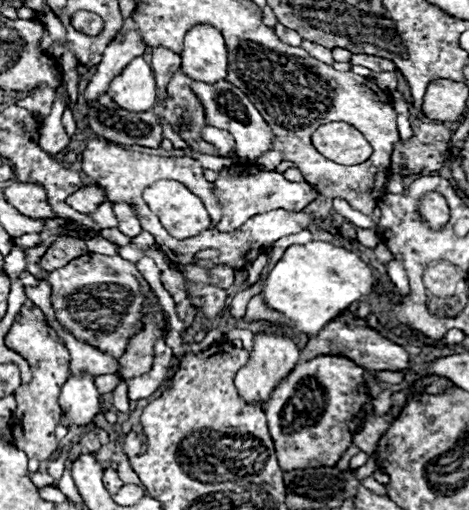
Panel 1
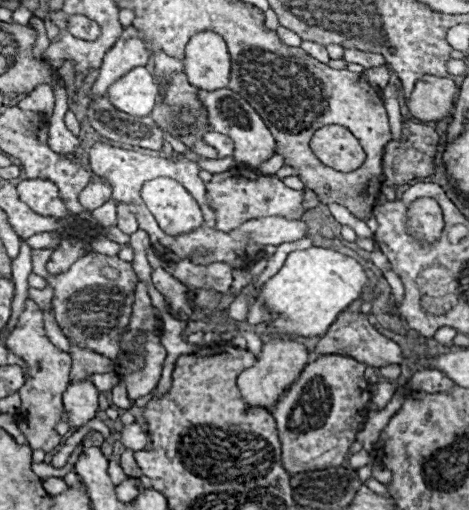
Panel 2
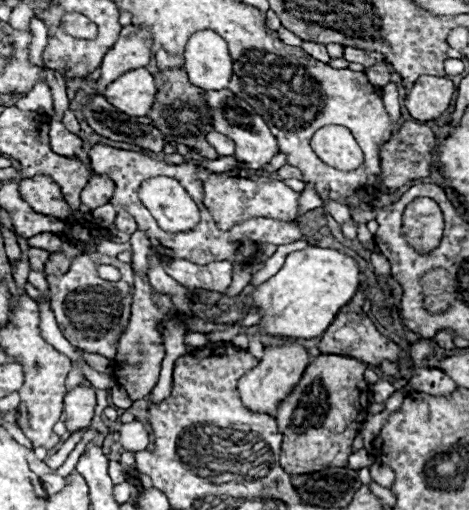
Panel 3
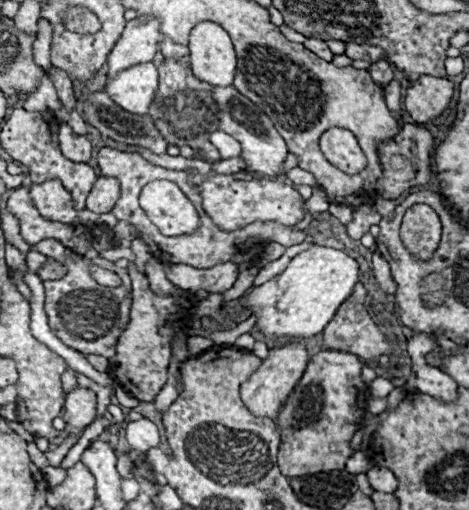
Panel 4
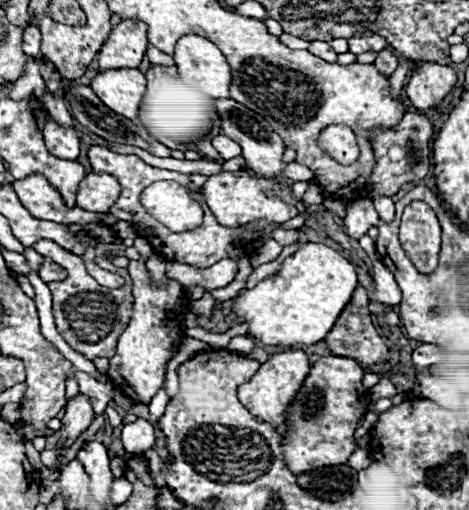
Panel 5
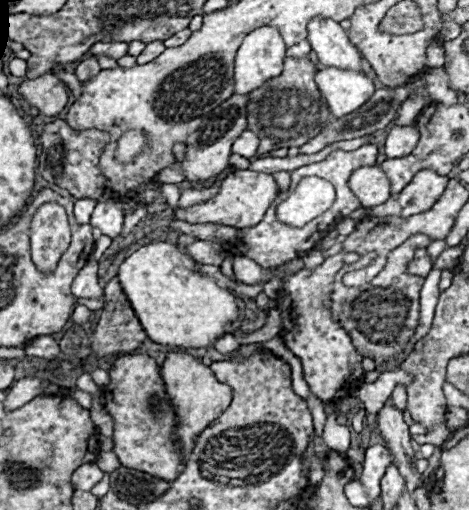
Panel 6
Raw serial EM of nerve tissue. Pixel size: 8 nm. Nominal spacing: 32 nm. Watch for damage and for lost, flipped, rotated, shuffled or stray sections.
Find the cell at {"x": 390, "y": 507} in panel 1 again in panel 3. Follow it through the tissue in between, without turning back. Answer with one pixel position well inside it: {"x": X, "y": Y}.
{"x": 203, "y": 424}

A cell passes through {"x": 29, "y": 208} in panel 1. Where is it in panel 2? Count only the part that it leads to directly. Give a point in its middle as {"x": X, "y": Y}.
{"x": 40, "y": 195}

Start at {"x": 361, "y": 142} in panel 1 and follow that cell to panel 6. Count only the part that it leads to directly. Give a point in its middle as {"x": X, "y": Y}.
{"x": 130, "y": 143}

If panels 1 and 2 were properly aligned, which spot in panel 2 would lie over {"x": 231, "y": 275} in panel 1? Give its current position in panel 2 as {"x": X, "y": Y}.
{"x": 230, "y": 276}

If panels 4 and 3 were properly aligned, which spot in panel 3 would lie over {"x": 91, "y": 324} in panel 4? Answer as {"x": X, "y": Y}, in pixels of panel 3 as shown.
{"x": 95, "y": 323}

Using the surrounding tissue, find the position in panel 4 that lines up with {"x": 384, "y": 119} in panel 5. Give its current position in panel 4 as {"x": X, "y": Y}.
{"x": 384, "y": 128}

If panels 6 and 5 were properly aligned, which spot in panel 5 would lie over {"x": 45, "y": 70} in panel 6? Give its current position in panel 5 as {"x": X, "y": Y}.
{"x": 429, "y": 57}

